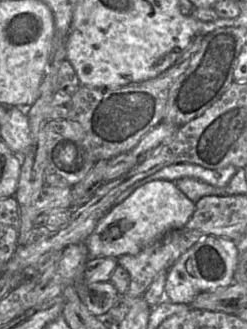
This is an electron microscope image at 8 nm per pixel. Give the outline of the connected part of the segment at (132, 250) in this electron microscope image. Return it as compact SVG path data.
M154 180L138 188L121 203L114 205L98 222L85 241L90 258L137 255L168 232L181 228L192 216L196 204L174 182Z

